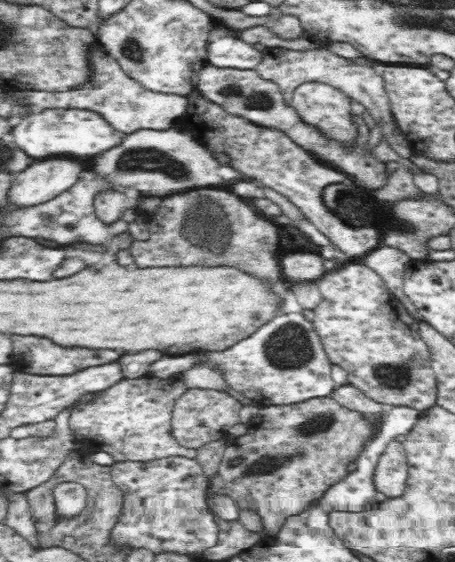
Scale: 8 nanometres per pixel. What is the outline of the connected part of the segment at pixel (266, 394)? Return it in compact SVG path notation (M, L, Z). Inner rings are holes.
M301 312L278 314L258 328L246 339L225 351L180 357L162 357L150 367L154 377L166 379L170 375L180 374L198 363L198 357L208 357L211 363L223 369L224 377L232 389L260 399L262 405L288 406L312 399L312 397L330 396L336 387L331 376L331 363L320 342L320 336L314 331L313 322L306 320Z

